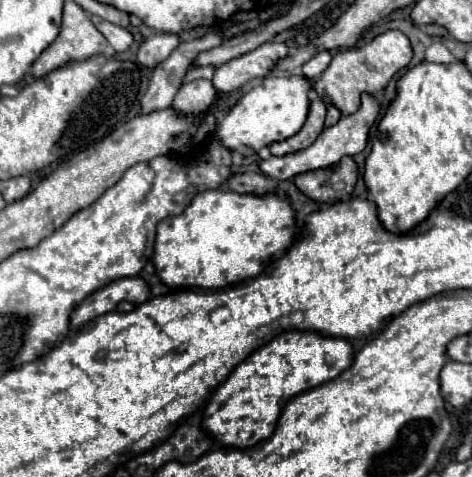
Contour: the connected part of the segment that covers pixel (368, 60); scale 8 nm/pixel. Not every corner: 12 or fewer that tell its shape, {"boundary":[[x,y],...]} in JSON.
{"boundary":[[399,30],[339,50],[315,80],[343,116],[377,94],[413,50]]}

